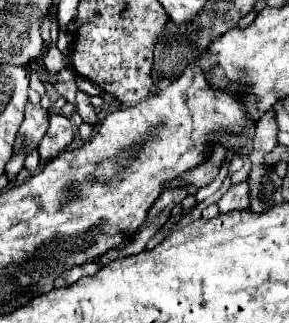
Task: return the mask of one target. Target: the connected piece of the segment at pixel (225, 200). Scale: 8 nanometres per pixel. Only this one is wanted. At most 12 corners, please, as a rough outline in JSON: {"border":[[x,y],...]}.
{"border":[[232,184],[220,198],[220,214],[248,208],[248,184]]}

